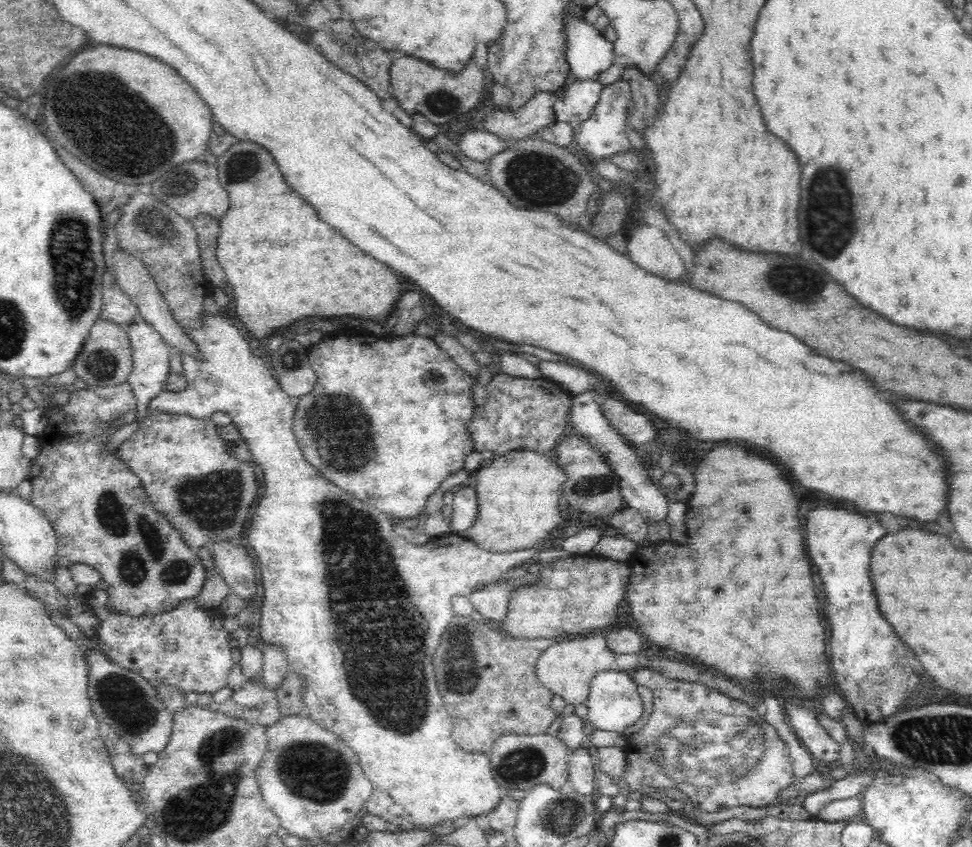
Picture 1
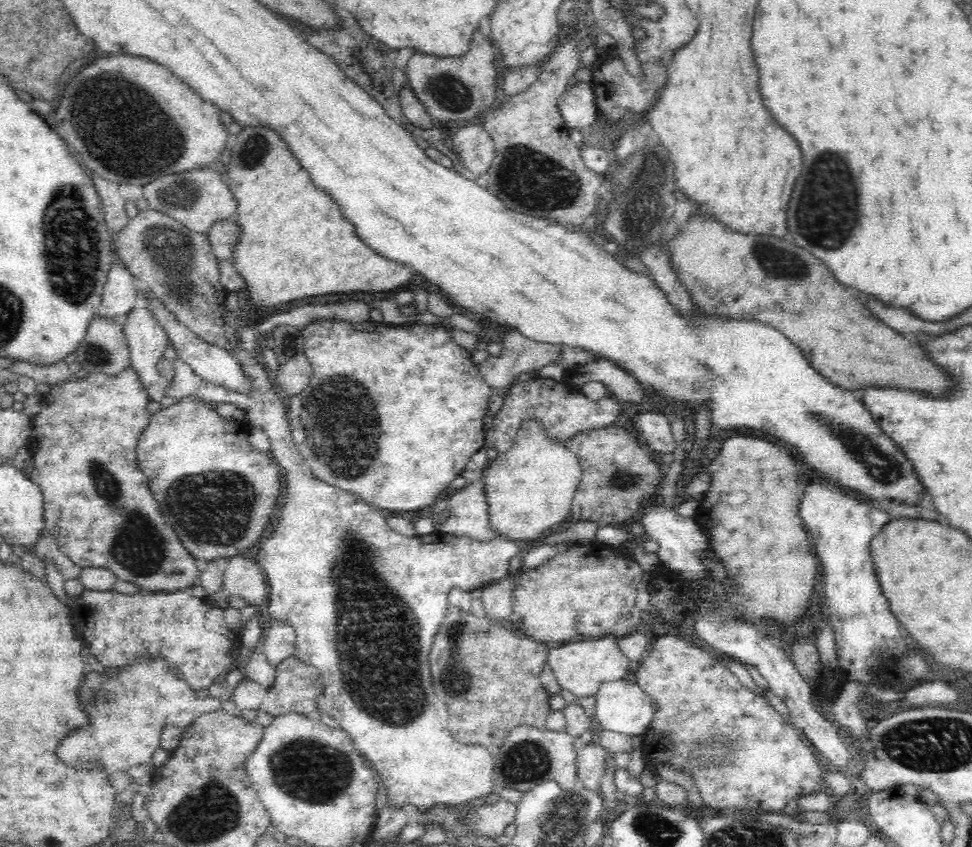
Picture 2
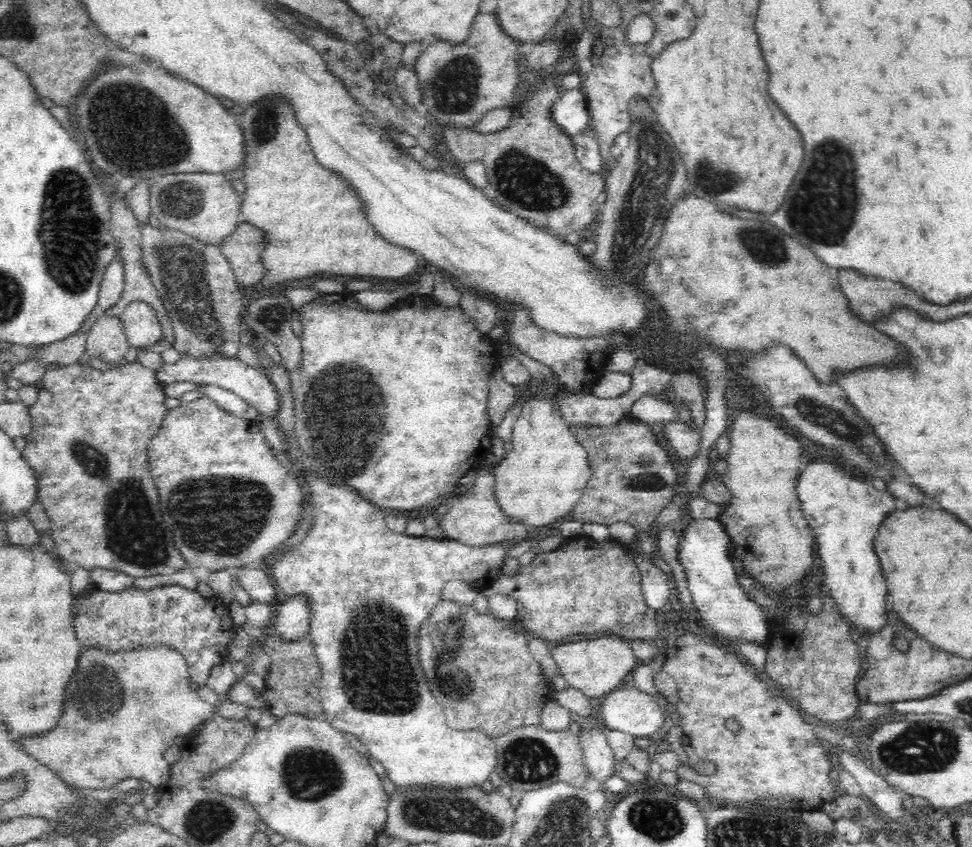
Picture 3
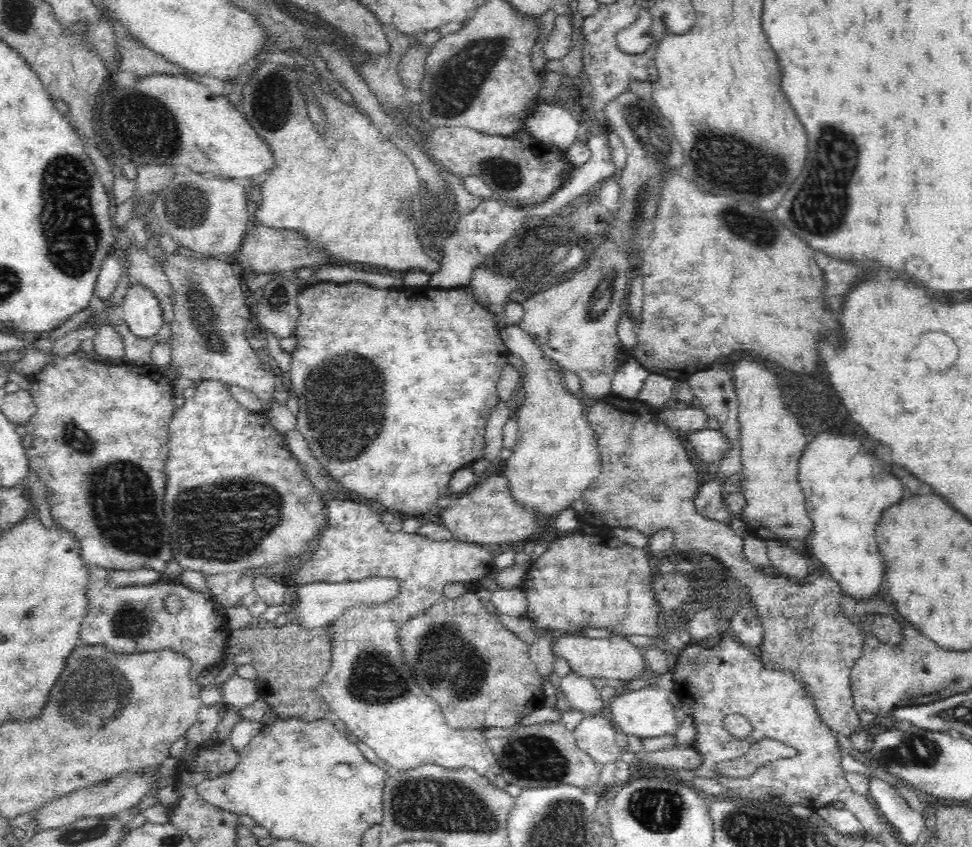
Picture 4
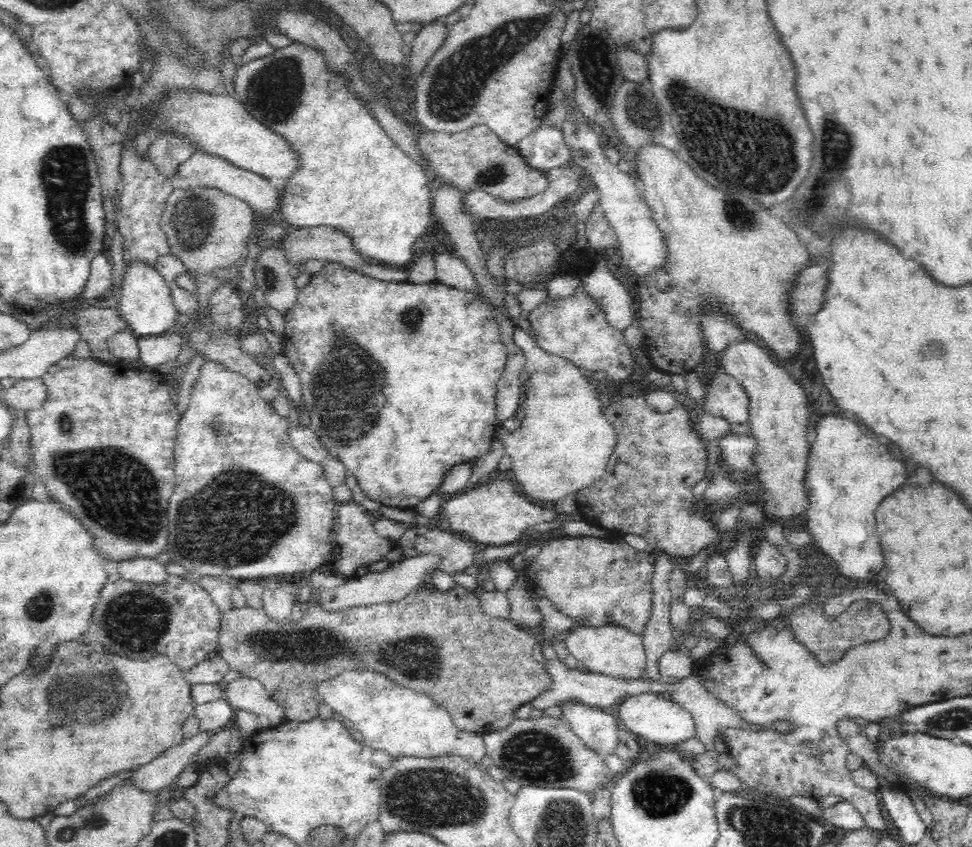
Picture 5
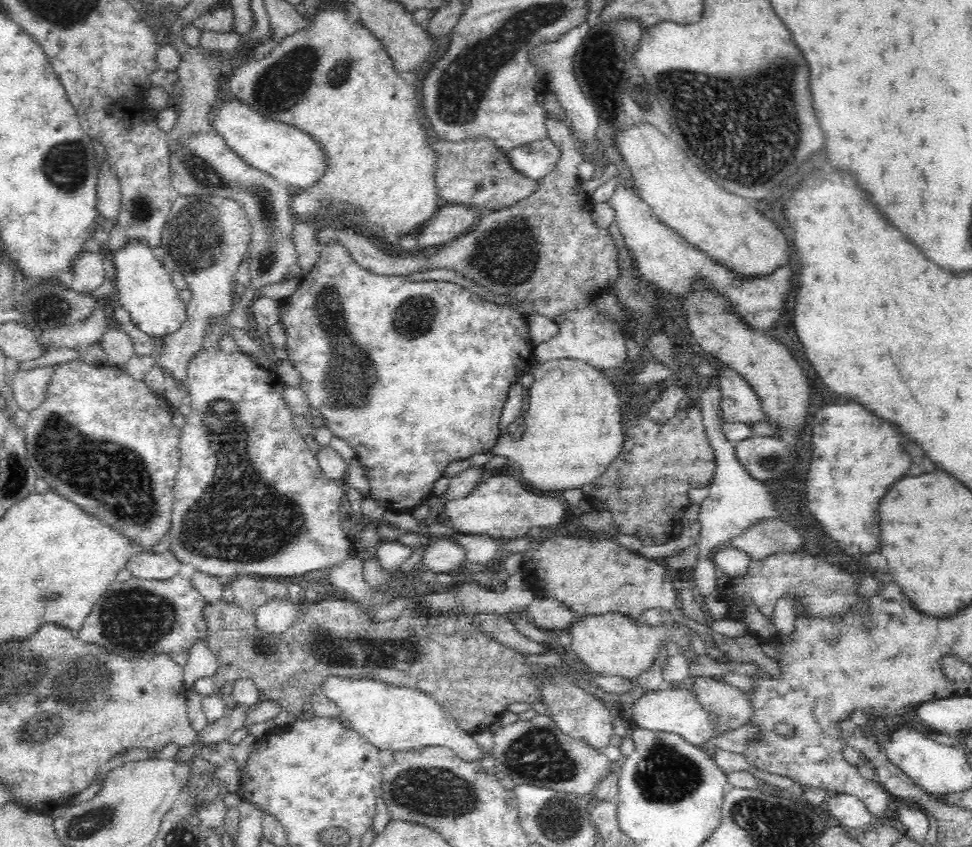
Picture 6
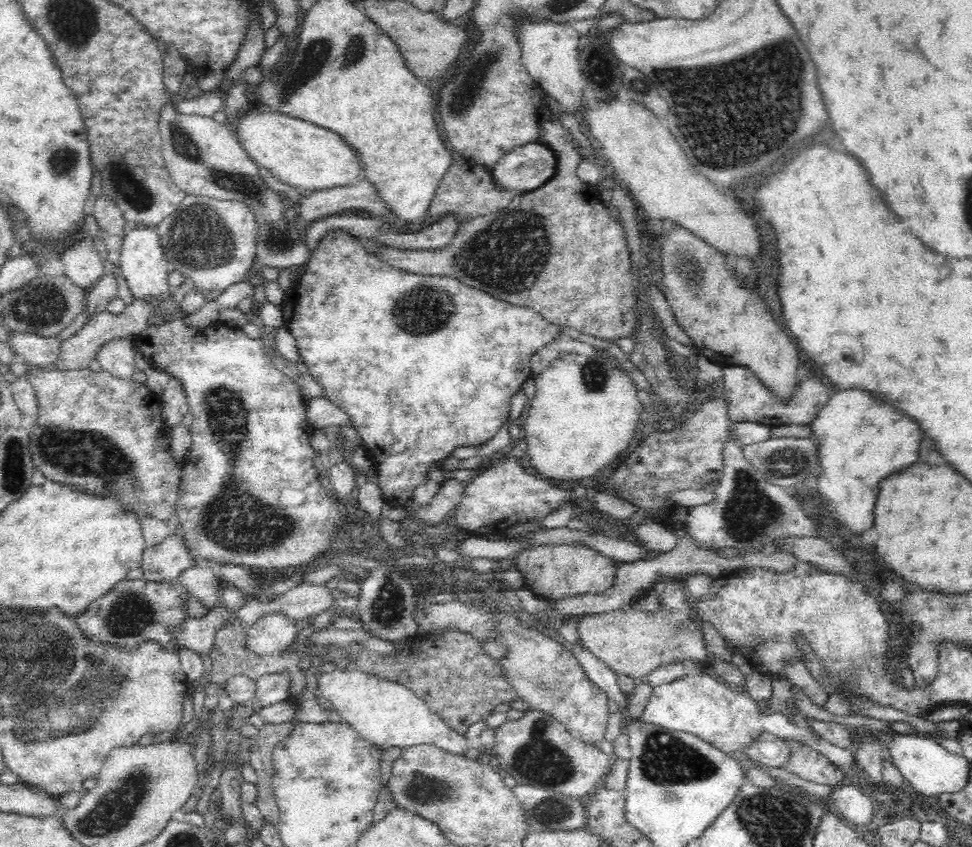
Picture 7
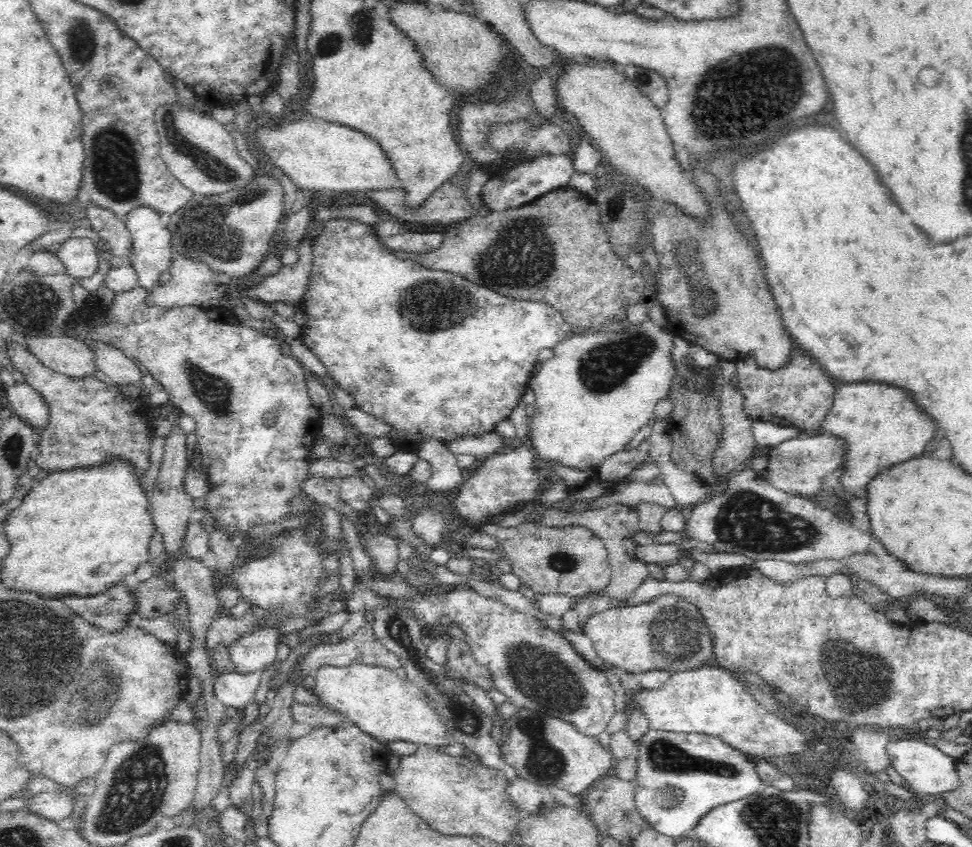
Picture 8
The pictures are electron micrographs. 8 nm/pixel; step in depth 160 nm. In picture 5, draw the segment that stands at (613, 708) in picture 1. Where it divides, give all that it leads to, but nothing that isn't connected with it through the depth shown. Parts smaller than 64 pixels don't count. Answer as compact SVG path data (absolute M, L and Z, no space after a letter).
M642 693L626 697L618 710L618 720L622 728L634 732L649 744L671 745L694 738L696 734L694 717L688 709L661 693Z

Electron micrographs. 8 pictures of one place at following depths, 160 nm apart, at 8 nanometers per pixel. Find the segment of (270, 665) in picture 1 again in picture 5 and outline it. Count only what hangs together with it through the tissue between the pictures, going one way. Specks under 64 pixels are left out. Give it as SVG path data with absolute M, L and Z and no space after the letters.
M424 554L424 556L416 556L406 559L404 562L398 562L396 566L392 566L390 569L369 570L340 588L332 588L332 590L320 588L317 602L328 611L339 611L352 607L357 608L359 606L380 604L381 602L396 602L408 596L417 585L420 585L420 582L424 580L424 576L438 569L440 564L440 556Z

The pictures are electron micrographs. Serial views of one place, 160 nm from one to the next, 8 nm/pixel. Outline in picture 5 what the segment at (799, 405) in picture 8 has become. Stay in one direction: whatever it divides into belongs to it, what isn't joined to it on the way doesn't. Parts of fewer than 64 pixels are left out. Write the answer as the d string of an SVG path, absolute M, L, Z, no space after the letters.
M722 370L701 378L705 387L702 402L705 413L726 419L730 424L749 422L750 399L738 379Z

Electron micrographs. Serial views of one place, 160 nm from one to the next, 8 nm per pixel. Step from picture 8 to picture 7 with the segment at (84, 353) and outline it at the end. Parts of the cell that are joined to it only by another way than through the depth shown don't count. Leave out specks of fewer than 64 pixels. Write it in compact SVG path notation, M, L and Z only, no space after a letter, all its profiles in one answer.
M12 331L6 345L10 344L14 354L23 356L29 366L47 368L58 360L62 342L59 336L43 337L29 332Z

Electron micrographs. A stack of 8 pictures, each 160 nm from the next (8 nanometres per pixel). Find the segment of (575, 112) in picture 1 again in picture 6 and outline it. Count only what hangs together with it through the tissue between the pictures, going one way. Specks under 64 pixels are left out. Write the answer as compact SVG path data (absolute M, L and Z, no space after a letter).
M548 138L528 142L507 151L509 163L524 176L539 181L554 170L560 158L560 149Z

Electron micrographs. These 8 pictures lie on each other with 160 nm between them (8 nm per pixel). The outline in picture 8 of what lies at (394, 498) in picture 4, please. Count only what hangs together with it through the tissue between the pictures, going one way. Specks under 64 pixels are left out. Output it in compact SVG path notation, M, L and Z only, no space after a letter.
M330 219L324 223L322 232L311 242L313 261L308 281L308 288L299 303L308 318L307 323L300 330L301 341L318 355L326 366L328 376L333 378L339 388L350 392L356 408L368 412L390 424L400 436L392 440L398 450L415 452L418 446L428 440L436 438L447 445L450 440L458 436L476 436L495 431L498 422L509 419L512 410L520 402L522 395L529 388L531 377L537 370L538 355L541 350L553 348L575 331L555 308L542 301L522 300L502 295L486 286L480 286L451 272L426 269L416 261L405 257L386 247L380 237L374 233L372 225L356 219Z

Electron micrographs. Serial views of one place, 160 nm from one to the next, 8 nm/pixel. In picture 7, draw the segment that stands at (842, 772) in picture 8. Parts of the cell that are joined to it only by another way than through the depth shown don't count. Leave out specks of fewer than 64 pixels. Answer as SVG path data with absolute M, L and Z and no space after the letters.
M854 783L838 784L833 788L831 796L834 804L838 806L836 812L845 822L854 827L872 823L872 816L874 816L872 800L869 794L858 788L858 785Z

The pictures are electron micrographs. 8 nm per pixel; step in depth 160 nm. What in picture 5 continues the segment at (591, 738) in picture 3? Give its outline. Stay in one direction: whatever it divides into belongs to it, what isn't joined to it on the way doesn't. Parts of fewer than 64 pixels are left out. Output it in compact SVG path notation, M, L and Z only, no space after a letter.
M566 702L561 708L561 721L582 739L586 747L604 758L617 753L621 744L618 740L621 725L612 713L582 702Z

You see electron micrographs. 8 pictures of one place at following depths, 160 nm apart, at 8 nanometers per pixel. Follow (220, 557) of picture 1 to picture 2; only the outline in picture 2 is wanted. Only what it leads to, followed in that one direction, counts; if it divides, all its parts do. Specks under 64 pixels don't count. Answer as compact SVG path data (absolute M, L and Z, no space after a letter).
M234 556L228 559L226 572L224 572L224 591L232 596L240 596L244 600L248 601L250 605L259 609L264 603L267 602L269 586L266 579L264 579L264 573L260 570L260 566L257 561L248 559L248 556Z

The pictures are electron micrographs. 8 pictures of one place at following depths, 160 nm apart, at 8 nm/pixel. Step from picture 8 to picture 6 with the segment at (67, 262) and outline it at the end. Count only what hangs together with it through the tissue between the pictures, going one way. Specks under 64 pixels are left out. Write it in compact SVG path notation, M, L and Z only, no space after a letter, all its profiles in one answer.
M81 252L71 268L73 283L71 289L79 293L91 293L102 286L106 276L103 255L94 252Z

